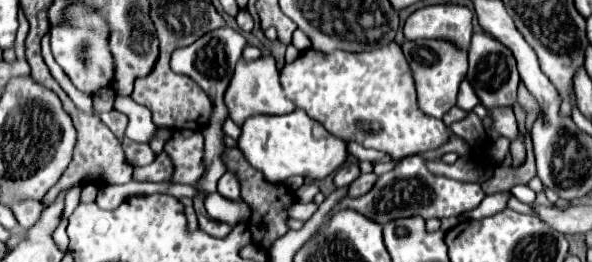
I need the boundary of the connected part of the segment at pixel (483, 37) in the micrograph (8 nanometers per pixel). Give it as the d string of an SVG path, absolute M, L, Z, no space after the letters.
M475 32L471 38L467 80L487 110L493 106L511 106L517 100L519 72L515 66L515 58L507 46L503 46L487 32Z

